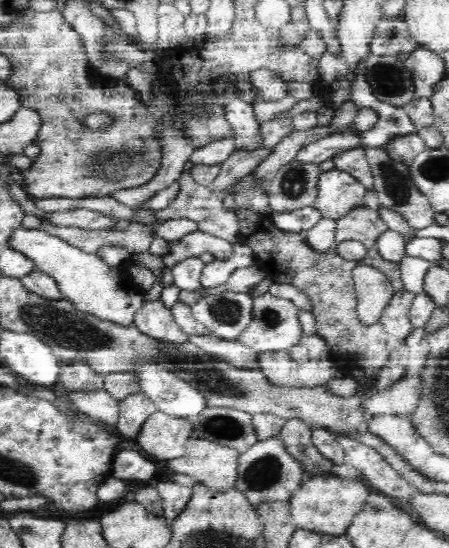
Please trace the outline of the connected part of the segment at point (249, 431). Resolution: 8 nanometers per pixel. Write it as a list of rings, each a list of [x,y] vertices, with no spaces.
[[[206,407],[191,419],[192,439],[228,446],[244,454],[258,441],[251,414],[230,408]]]

